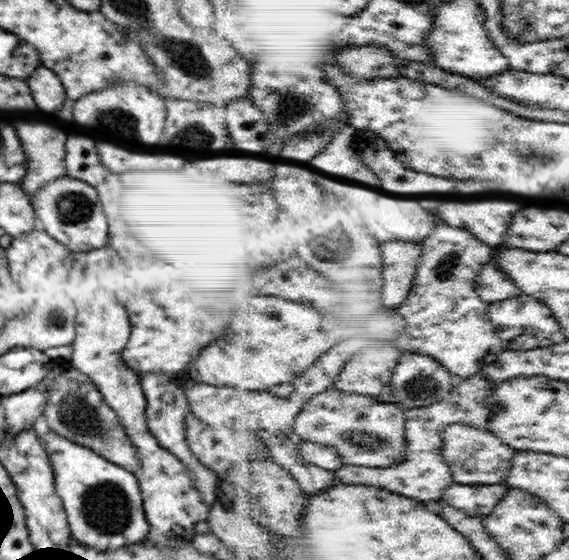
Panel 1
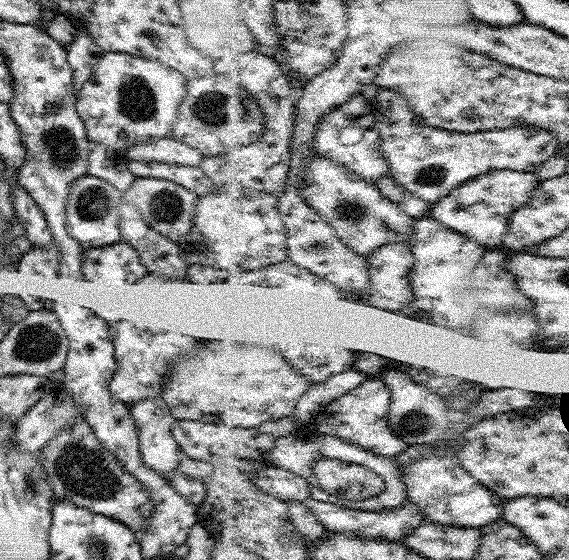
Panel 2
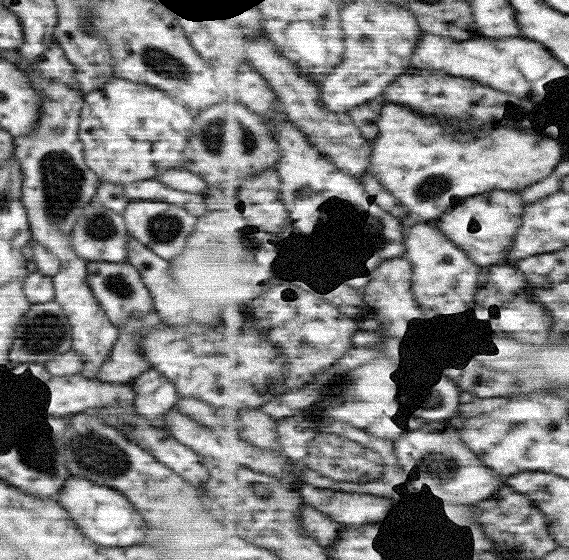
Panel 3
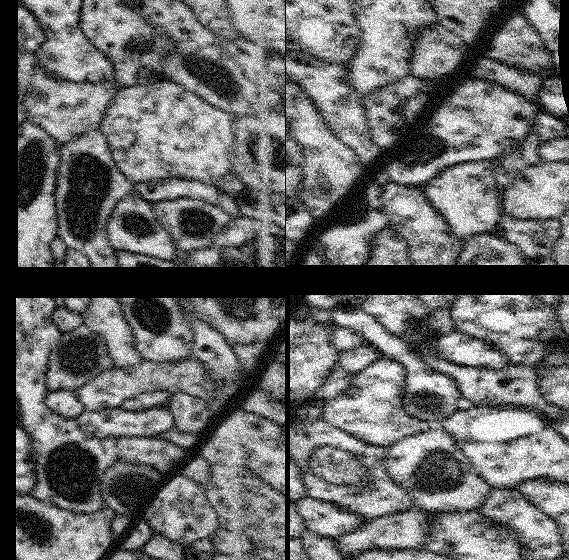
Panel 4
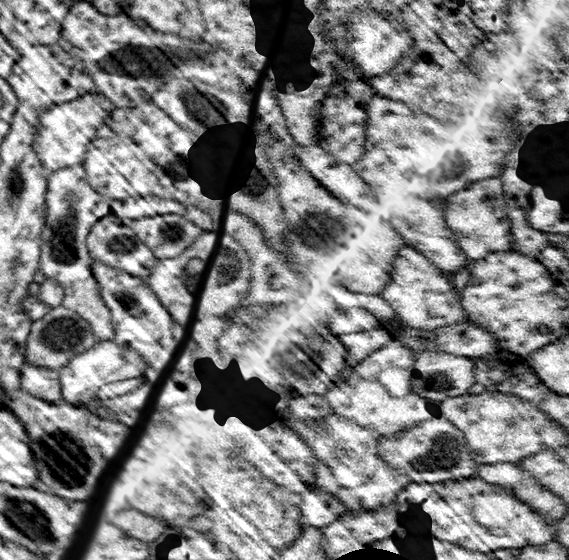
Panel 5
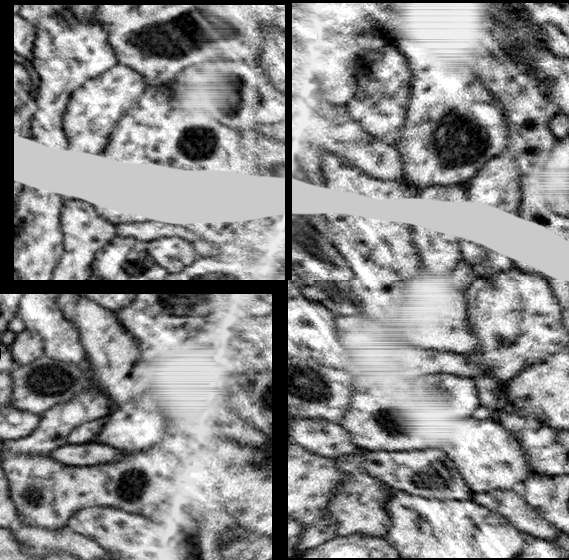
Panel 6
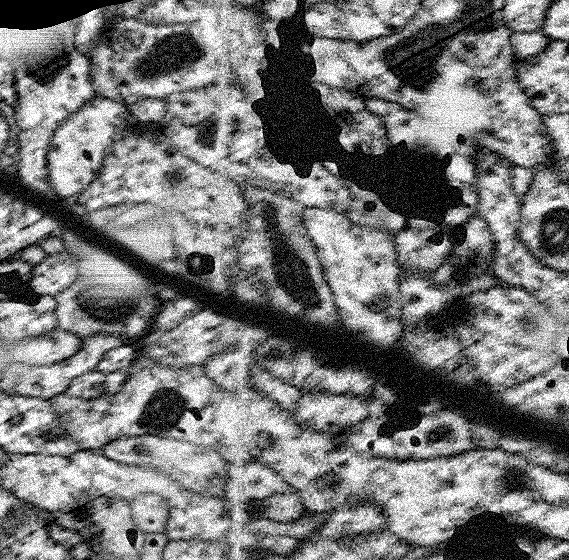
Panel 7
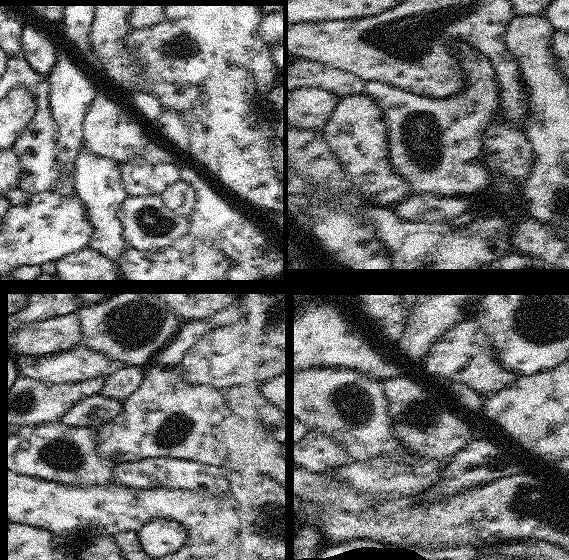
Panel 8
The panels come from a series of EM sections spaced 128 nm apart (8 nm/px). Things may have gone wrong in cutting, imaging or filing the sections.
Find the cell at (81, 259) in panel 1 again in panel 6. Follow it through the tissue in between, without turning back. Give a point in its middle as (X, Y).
(115, 358)

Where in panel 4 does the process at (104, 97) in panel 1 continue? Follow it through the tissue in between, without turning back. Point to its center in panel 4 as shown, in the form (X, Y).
(160, 132)

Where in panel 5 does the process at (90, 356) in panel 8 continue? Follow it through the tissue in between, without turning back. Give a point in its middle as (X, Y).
(43, 383)

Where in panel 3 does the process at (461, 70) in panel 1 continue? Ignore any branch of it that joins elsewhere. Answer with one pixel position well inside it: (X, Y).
(496, 14)

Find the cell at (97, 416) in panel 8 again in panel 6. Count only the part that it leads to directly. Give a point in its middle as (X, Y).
(80, 455)

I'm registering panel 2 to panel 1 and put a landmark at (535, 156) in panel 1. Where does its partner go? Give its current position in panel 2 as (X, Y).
(549, 111)

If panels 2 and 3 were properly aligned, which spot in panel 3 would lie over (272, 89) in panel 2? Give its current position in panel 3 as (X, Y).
(270, 110)

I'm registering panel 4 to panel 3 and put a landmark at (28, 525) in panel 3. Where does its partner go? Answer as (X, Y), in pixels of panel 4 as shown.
(57, 554)

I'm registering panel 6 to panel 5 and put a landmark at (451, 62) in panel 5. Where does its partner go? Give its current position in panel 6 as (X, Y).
(490, 10)

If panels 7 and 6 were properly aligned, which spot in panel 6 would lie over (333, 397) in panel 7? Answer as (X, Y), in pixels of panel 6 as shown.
(319, 433)

